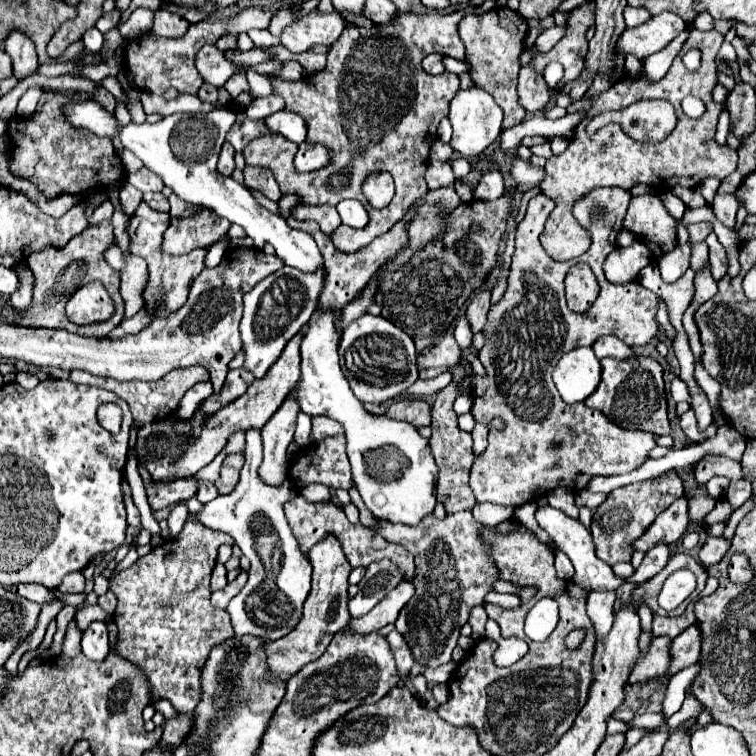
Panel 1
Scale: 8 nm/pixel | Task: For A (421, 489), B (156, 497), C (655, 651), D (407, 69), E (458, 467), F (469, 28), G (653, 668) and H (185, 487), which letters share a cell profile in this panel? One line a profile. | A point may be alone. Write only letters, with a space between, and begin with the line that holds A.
A
B H
C G
D
E
F

